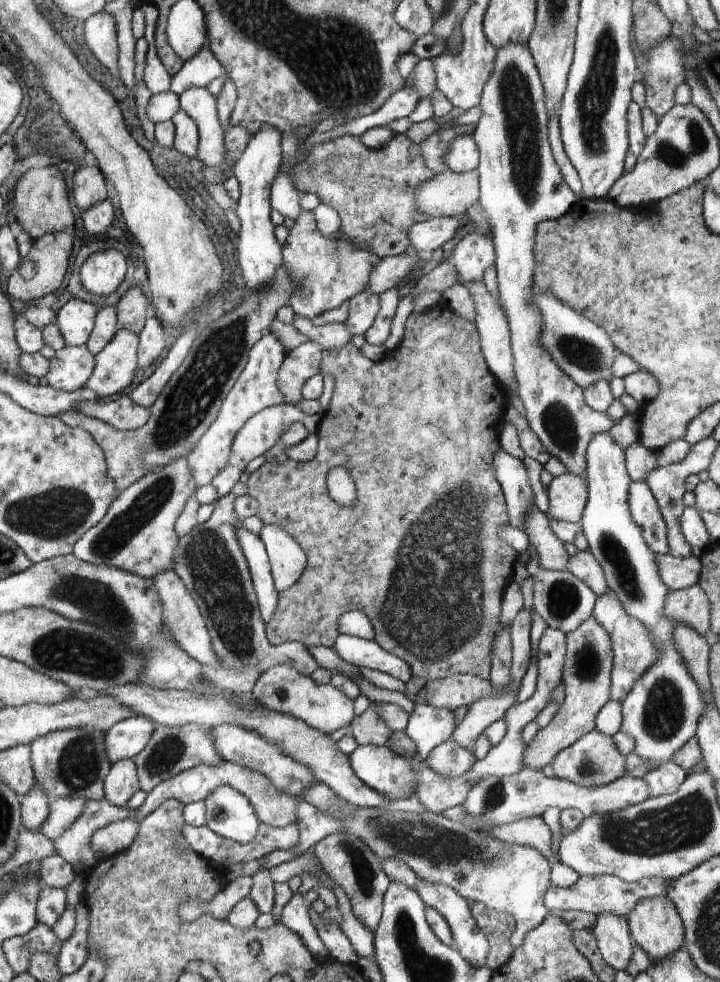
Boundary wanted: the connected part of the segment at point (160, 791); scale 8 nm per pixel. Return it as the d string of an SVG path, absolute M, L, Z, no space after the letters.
M224 760L219 766L210 767L207 765L199 765L198 767L186 770L169 780L163 781L161 784L158 784L150 793L148 793L148 797L145 799L144 804L137 809L133 821L138 823L144 821L146 816L149 816L154 810L157 810L167 799L177 799L184 805L204 801L221 785L230 786L235 790L238 790L243 796L246 796L246 799L254 808L257 818L264 825L282 829L283 827L297 822L295 811L301 798L296 799L291 795L286 795L284 792L278 791L271 784L271 781L268 781L268 778L261 773Z

